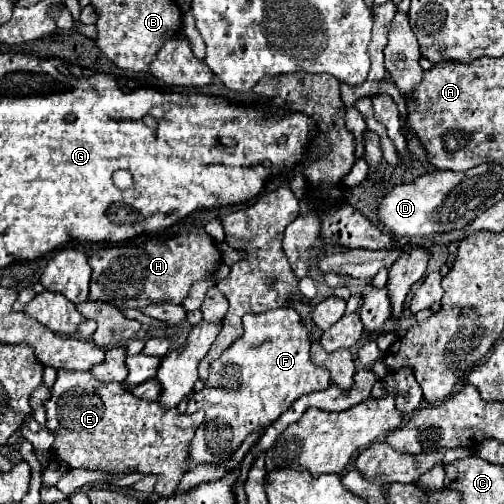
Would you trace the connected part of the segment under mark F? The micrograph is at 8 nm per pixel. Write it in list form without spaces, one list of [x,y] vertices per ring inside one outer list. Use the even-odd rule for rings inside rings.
[[[278,307],[266,313],[258,315],[244,315],[244,335],[228,347],[220,359],[216,359],[210,365],[210,377],[204,383],[204,389],[200,393],[194,393],[188,399],[188,409],[186,413],[196,413],[200,409],[206,411],[204,421],[196,429],[196,435],[188,447],[188,459],[190,467],[196,465],[218,465],[230,459],[234,451],[244,443],[244,439],[252,431],[264,431],[272,421],[276,421],[298,397],[304,393],[314,393],[330,387],[330,373],[322,367],[316,367],[310,363],[310,337],[304,325],[300,323],[300,317],[294,309],[288,307]]]

